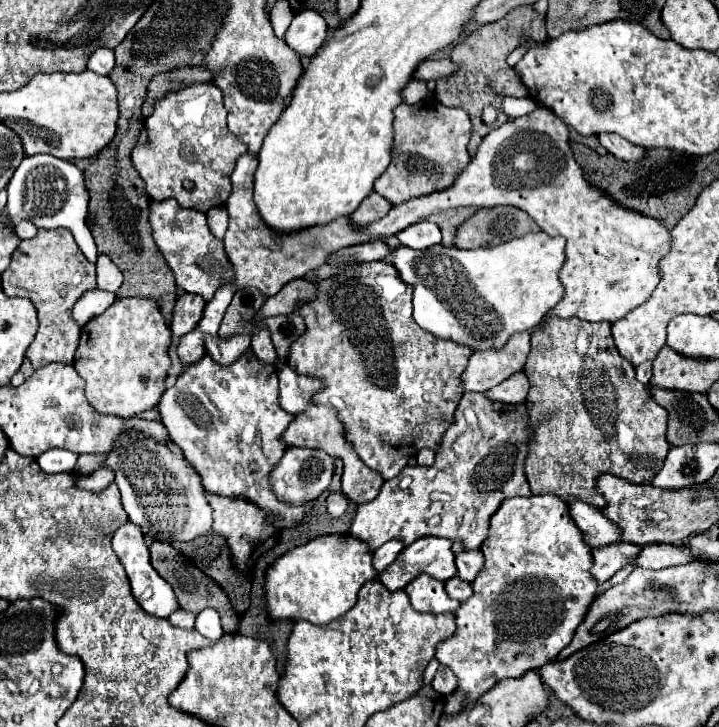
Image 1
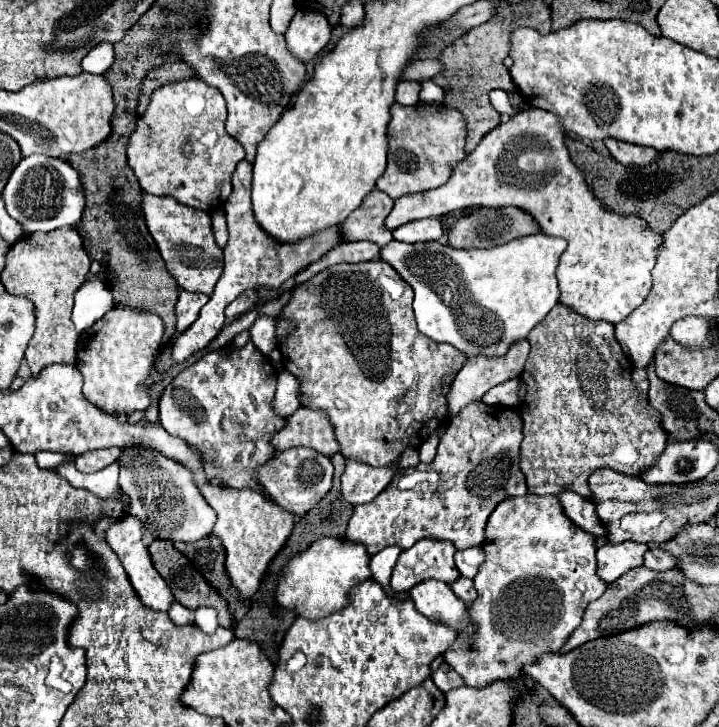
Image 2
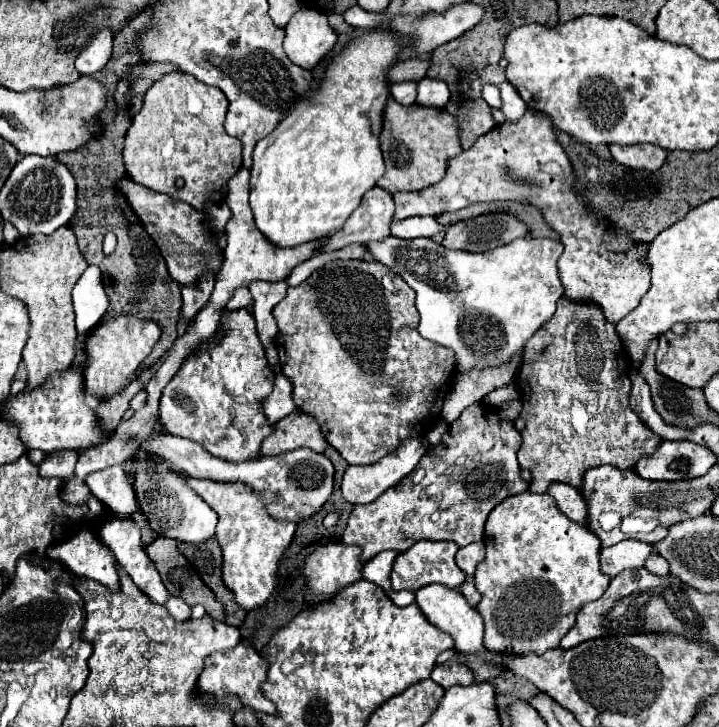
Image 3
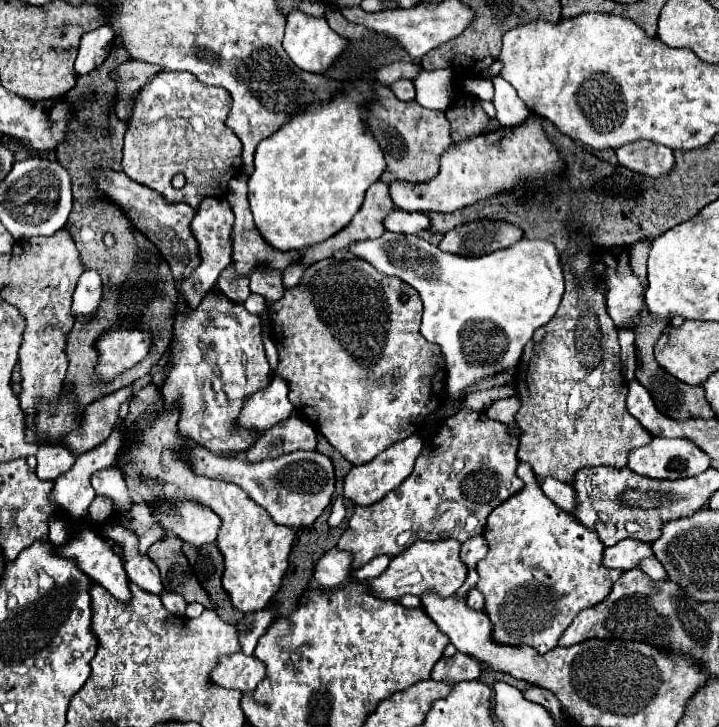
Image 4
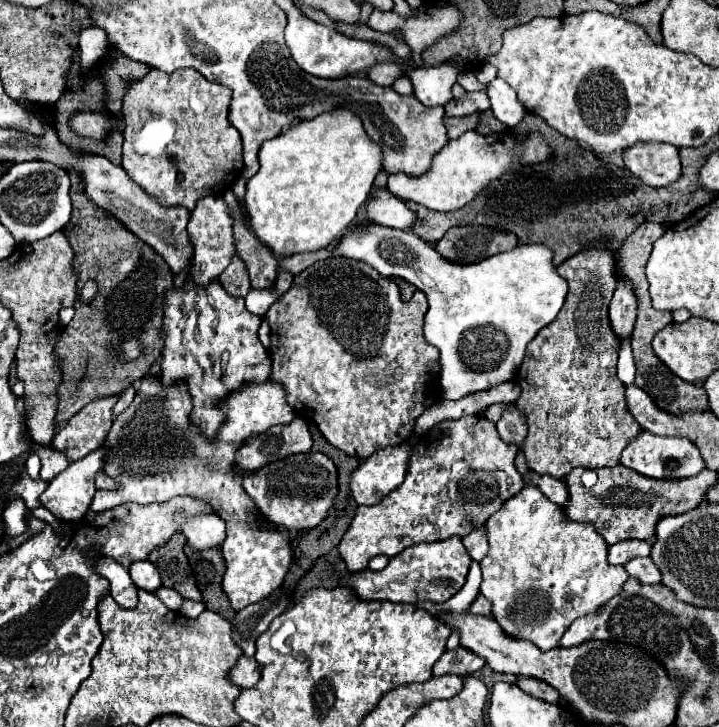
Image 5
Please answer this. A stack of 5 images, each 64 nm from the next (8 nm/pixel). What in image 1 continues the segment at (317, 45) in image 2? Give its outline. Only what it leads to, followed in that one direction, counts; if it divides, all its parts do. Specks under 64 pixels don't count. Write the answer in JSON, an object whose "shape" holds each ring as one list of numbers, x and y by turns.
{"shape":[[316,10,298,12,286,30,286,44,302,58,312,58,324,44,328,32,326,20]]}

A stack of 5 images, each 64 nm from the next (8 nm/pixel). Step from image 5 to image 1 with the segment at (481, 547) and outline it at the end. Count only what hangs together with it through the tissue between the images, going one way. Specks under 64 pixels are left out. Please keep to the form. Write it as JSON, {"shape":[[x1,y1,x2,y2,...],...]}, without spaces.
{"shape":[[464,550,456,554,456,568,462,580,472,582,484,566,484,554,480,550]]}

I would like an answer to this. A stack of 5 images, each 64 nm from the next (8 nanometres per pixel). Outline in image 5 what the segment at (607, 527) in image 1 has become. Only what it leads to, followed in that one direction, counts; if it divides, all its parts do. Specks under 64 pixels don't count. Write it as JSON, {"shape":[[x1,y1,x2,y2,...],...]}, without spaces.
{"shape":[[528,470,528,480,530,484,534,484,548,500,552,500,558,506,564,506,568,500,568,492,566,492,566,484,564,480,556,480,552,476,540,476,534,470]]}

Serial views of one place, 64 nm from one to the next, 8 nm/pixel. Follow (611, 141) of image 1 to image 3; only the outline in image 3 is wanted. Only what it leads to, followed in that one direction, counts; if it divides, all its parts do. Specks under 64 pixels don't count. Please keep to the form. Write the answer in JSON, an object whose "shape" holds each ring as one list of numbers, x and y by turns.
{"shape":[[634,144,634,146,610,146,612,158,632,170,656,172,664,166,668,150,656,144]]}

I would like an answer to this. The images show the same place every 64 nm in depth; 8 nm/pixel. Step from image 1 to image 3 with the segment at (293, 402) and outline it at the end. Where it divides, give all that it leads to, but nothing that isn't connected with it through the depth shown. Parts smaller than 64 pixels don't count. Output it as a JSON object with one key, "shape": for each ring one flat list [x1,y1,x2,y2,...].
{"shape":[[284,374,276,376,274,390,260,400,260,410,264,412,268,424,276,424,280,418,296,410,292,402,292,382]]}

